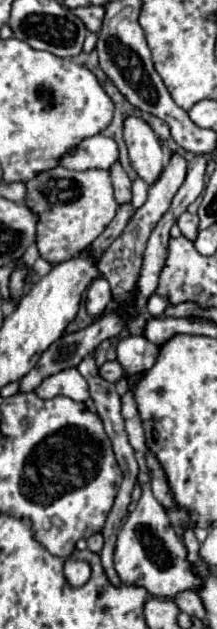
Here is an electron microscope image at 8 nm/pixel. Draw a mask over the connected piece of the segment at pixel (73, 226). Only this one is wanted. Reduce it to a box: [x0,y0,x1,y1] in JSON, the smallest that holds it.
[25,167,119,265]

